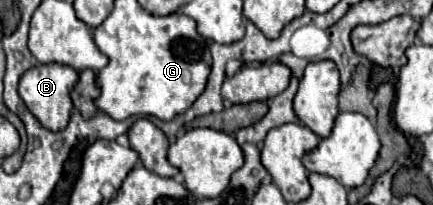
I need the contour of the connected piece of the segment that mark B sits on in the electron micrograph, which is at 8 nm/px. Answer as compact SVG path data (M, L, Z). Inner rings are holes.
M48 63L48 65L34 65L32 69L28 69L18 83L18 95L22 97L22 101L26 103L26 107L30 109L30 113L50 131L62 131L68 125L70 119L70 111L72 111L72 99L70 99L70 91L72 85L76 83L78 71L68 67L68 65L60 65L60 63Z

